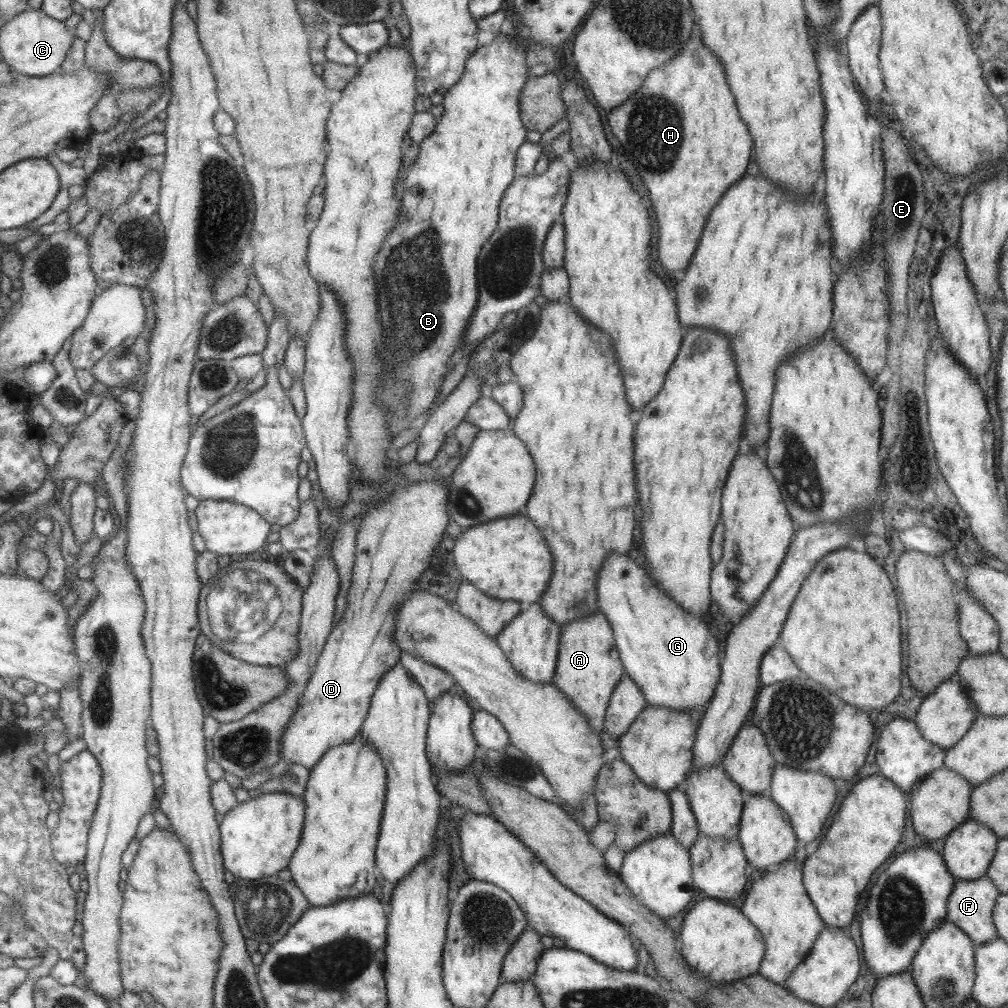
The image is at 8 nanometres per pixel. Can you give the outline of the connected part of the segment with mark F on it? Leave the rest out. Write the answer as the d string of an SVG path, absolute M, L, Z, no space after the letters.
M986 875L971 880L955 879L953 890L951 890L946 902L946 921L962 930L975 946L993 940L998 937L998 934L992 923L992 908L999 895L1000 892Z

